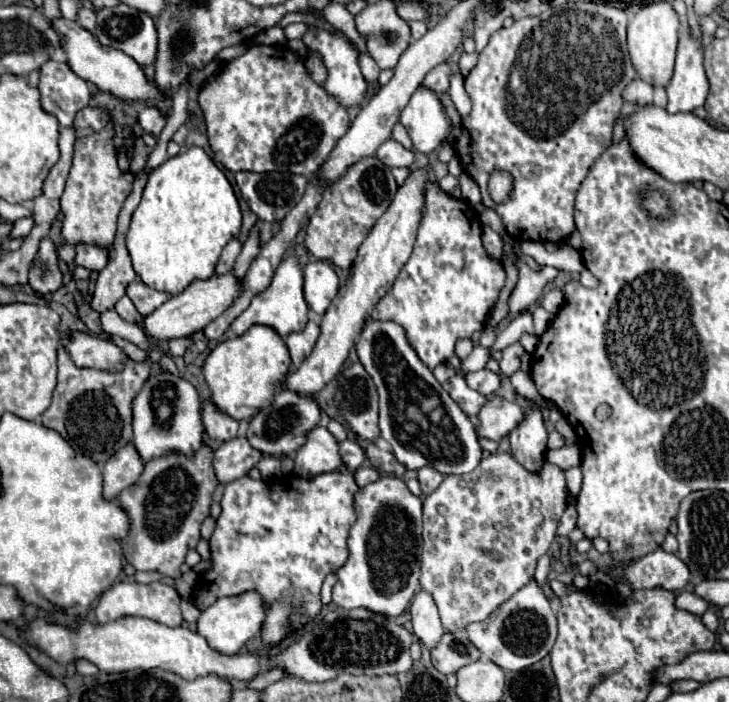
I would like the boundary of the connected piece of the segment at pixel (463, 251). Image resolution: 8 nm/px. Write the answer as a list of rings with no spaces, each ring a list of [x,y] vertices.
[[[426,183],[426,207],[418,225],[418,239],[414,243],[414,251],[408,263],[402,267],[400,275],[396,277],[392,289],[376,303],[372,311],[372,319],[376,321],[394,321],[404,327],[408,343],[420,357],[420,361],[434,369],[436,365],[444,363],[450,355],[454,355],[454,345],[458,339],[472,337],[474,331],[482,331],[486,327],[488,315],[498,301],[500,289],[506,281],[506,271],[500,261],[490,259],[482,247],[480,235],[480,221],[474,209],[470,209],[464,201],[450,197],[448,193],[440,191],[434,183]]]

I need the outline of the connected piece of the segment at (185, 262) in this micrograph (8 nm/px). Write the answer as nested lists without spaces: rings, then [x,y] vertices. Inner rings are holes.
[[[190,147],[176,157],[170,157],[148,175],[142,201],[132,215],[130,231],[126,235],[126,247],[130,251],[134,271],[148,287],[178,295],[194,279],[210,279],[214,275],[214,267],[220,259],[222,249],[240,233],[240,225],[242,213],[226,175],[214,165],[214,161],[202,147]]]

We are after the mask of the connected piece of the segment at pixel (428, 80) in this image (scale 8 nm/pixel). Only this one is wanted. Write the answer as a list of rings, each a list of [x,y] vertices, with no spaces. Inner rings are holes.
[[[446,63],[434,67],[422,81],[422,87],[434,91],[434,93],[442,93],[448,89],[448,77],[450,77],[450,69]]]

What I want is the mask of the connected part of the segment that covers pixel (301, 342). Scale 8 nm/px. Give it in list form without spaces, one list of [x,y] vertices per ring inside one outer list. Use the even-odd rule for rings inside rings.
[[[308,321],[304,331],[290,333],[286,337],[286,345],[288,345],[288,351],[290,351],[294,367],[298,367],[308,357],[308,353],[312,351],[318,335],[320,335],[320,327],[314,321]]]

